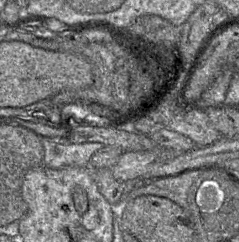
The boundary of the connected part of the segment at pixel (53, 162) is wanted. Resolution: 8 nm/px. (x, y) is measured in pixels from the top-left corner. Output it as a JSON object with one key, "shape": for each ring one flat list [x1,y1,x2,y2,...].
{"shape":[[41,137,44,148,43,165,51,169,89,167,92,155,104,147,102,143,86,142,63,144,48,137]]}

